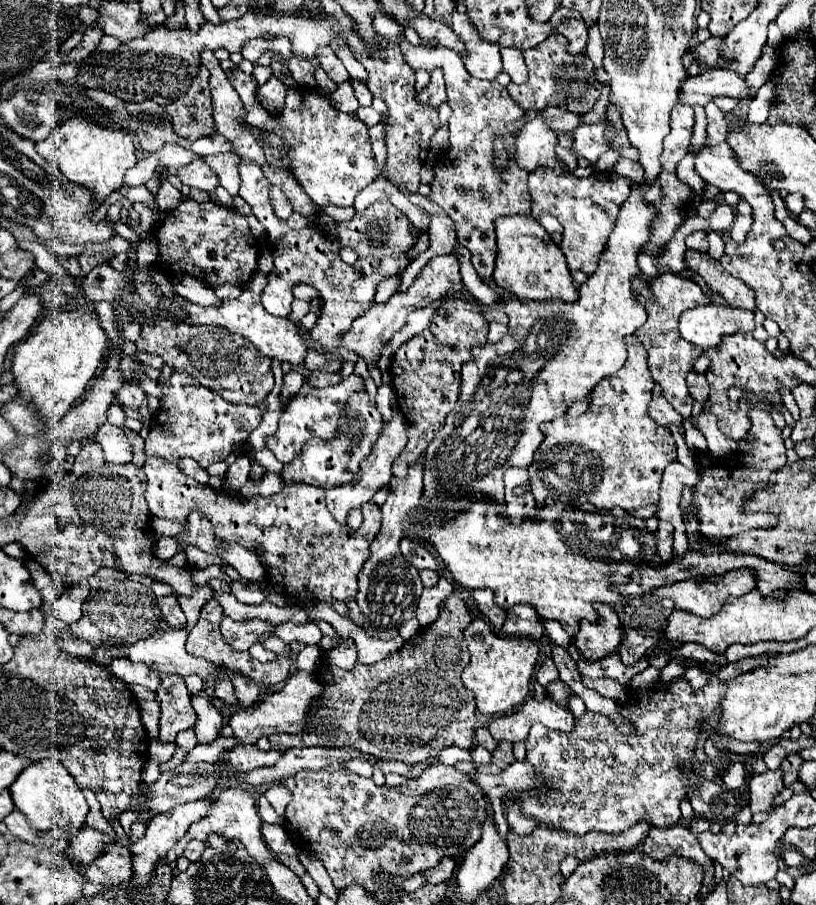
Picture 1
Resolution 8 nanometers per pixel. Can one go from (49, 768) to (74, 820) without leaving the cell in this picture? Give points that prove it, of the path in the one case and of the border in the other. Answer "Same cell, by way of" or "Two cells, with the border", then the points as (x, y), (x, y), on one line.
Same cell, by way of (40, 784), (64, 799)

